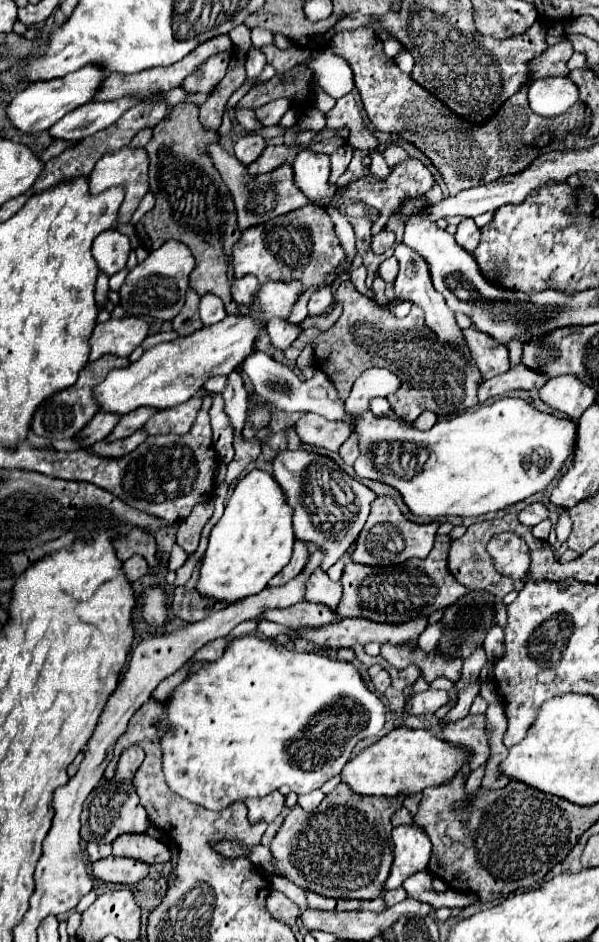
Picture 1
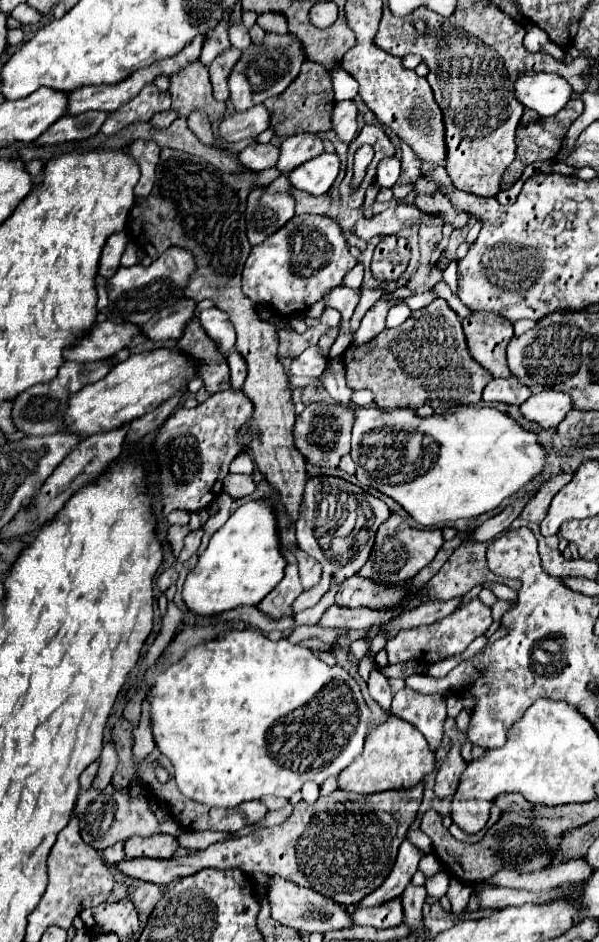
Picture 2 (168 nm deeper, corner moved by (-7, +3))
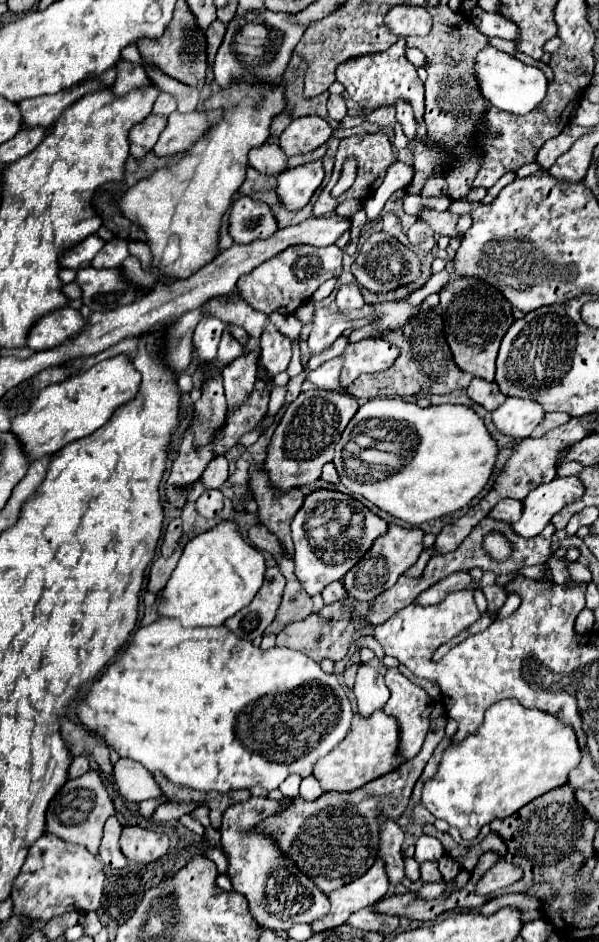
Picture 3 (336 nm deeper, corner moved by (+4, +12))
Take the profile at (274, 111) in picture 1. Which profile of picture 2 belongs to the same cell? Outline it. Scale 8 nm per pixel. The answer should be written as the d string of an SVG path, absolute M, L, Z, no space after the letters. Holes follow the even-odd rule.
M255 105L247 111L235 111L227 115L219 123L219 137L229 141L241 141L241 139L255 139L259 133L263 133L269 127L269 111L263 105Z

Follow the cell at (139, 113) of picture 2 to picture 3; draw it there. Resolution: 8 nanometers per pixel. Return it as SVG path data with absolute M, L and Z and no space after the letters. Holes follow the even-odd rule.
M120 60L116 64L116 70L118 70L118 78L116 78L114 86L112 86L112 94L116 98L122 98L122 96L126 96L128 92L132 92L136 88L148 88L152 84L150 76L138 64Z

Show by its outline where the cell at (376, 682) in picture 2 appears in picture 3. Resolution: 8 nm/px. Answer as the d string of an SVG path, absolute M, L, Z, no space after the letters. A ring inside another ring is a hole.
M360 664L354 694L358 700L358 712L362 716L370 716L374 710L380 710L388 702L390 690L384 684L384 676L374 666Z

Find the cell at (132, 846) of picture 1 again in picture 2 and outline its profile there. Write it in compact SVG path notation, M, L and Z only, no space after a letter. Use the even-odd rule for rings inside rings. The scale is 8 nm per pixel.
M153 835L153 837L131 837L125 843L125 853L129 859L151 857L151 859L171 859L179 843L171 835Z

